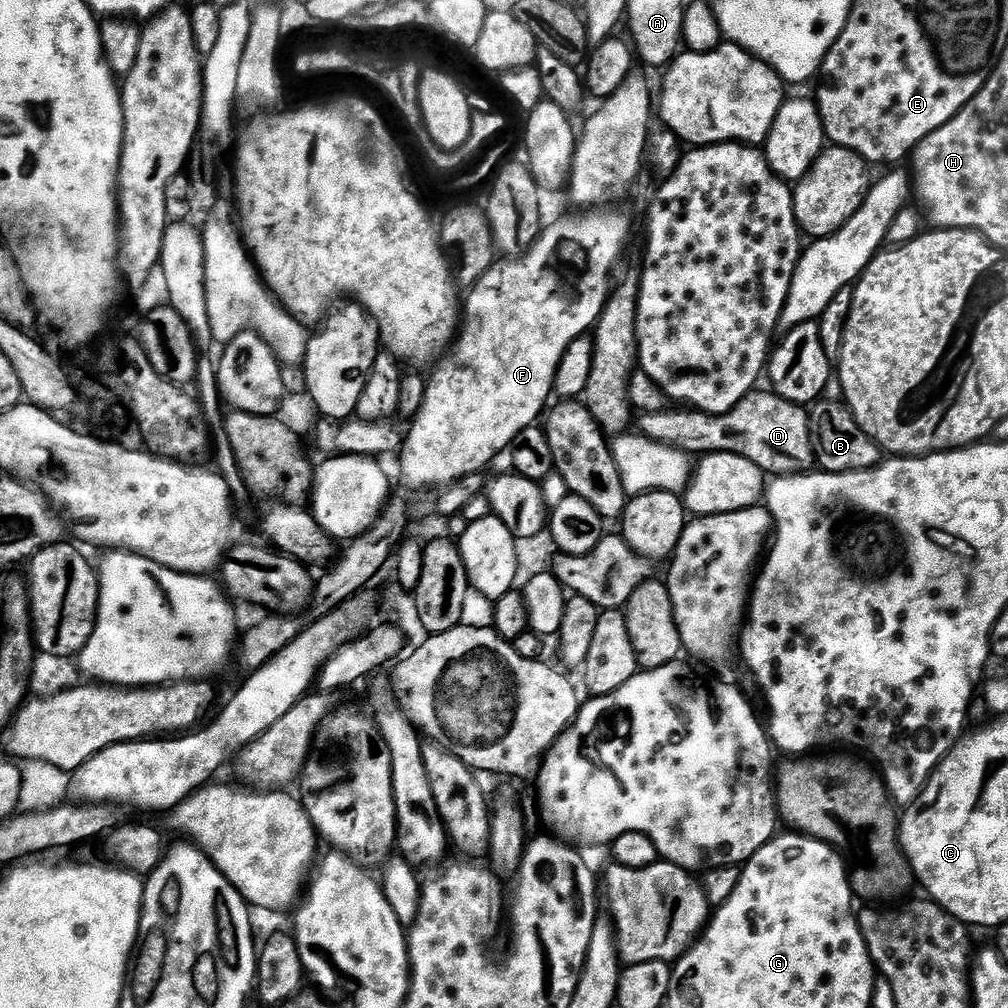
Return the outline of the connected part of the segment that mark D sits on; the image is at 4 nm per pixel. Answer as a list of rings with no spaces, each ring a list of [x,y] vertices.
[[[753,390],[738,406],[726,414],[711,416],[708,412],[688,410],[685,416],[665,413],[643,413],[639,431],[659,444],[669,444],[680,452],[707,454],[729,452],[754,462],[769,477],[799,476],[817,467],[816,448],[812,445],[812,421],[807,407],[777,396],[771,390]]]

